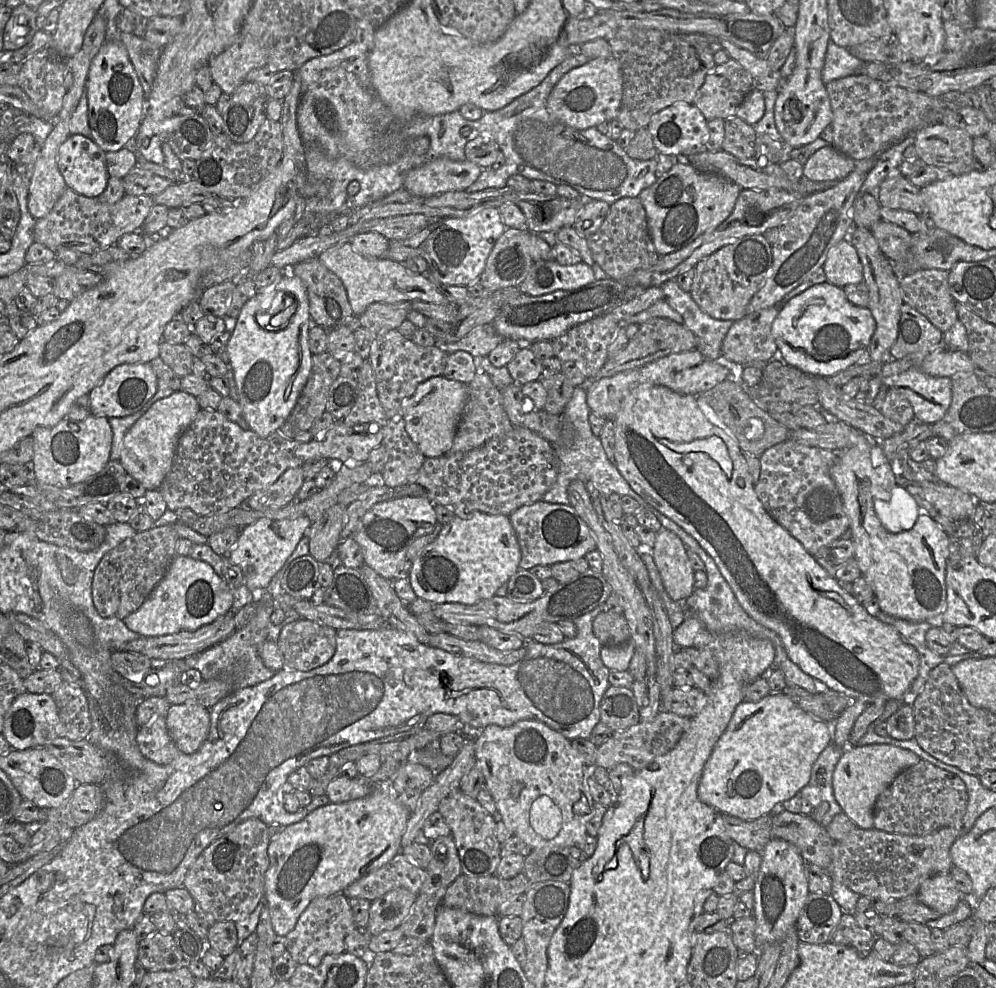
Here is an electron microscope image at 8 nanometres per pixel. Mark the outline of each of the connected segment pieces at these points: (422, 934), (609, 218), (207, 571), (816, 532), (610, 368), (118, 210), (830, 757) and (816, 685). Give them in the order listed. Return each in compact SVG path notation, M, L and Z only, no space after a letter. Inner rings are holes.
M451 835L435 839L430 844L431 860L425 869L426 877L417 895L416 901L402 924L397 927L405 937L414 937L421 940L431 940L434 932L436 913L441 905L447 888L462 874L461 863L454 838Z
M639 197L621 198L611 204L602 225L587 238L587 244L596 264L615 280L628 280L637 271L655 265L660 258L651 240L647 215Z
M174 556L164 578L143 604L126 616L125 625L140 636L195 631L231 611L233 590L211 565L190 556Z
M788 439L767 449L759 457L761 472L755 484L759 500L768 513L812 555L839 539L850 527L850 519L830 474L837 455L830 450Z
M652 318L640 325L637 334L630 339L628 345L615 356L608 358L603 367L594 378L586 379L580 387L587 388L590 383L597 379L612 376L616 373L639 368L659 358L674 353L680 353L696 349L697 338L693 332L684 325L678 324L669 318Z
M66 189L54 205L52 211L37 220L34 240L52 251L69 249L91 255L112 245L125 234L140 232L143 222L155 205L153 196L125 195L115 204L108 204L98 198L88 198Z
M830 743L818 756L812 766L809 782L801 789L802 797L812 806L812 819L827 827L835 815L843 810L838 804L833 791L833 774L835 767L844 750L834 743ZM822 801L828 803L825 815L817 816L814 812Z
M783 644L775 646L775 666L780 668L785 675L788 687L803 688L811 693L822 693L828 687L821 681L805 673L788 656Z

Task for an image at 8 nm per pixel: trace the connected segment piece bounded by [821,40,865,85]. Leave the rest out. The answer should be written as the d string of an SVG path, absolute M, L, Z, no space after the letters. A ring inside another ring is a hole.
M829 40L822 69L822 81L826 85L831 81L861 73L865 62L852 56L848 49Z

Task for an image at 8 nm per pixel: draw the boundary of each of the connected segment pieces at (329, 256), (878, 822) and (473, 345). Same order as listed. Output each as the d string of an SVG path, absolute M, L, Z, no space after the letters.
M349 242L325 250L318 259L342 281L355 316L361 315L370 304L378 302L393 304L420 300L434 304L449 303L425 275L414 273L403 263L389 258L371 258L361 255L351 247Z
M921 759L901 771L878 796L873 809L873 827L904 835L926 835L942 827L962 829L967 802L967 788L960 777Z
M491 322L475 327L456 342L437 346L441 347L448 354L465 351L473 357L485 357L503 340L504 338L496 332Z

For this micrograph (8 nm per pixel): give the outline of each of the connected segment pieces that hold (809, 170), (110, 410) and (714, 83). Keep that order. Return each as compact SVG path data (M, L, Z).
M829 144L809 157L803 177L813 182L839 182L854 169L855 161Z
M149 363L120 364L89 392L91 415L119 418L141 410L157 391L158 377Z
M730 58L707 74L697 91L694 104L707 121L716 118L726 120L736 115L751 90L749 73Z

